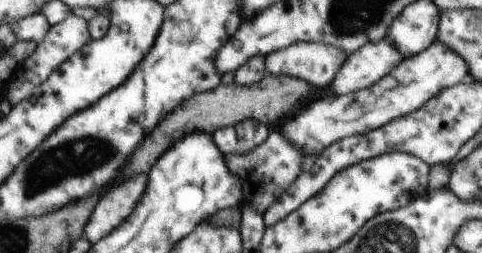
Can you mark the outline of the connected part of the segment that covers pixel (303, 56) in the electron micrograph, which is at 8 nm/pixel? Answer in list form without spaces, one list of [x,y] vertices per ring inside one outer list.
[[[300,41],[265,56],[265,70],[270,75],[291,76],[306,80],[317,90],[326,90],[334,82],[349,55],[336,46],[312,41]]]

